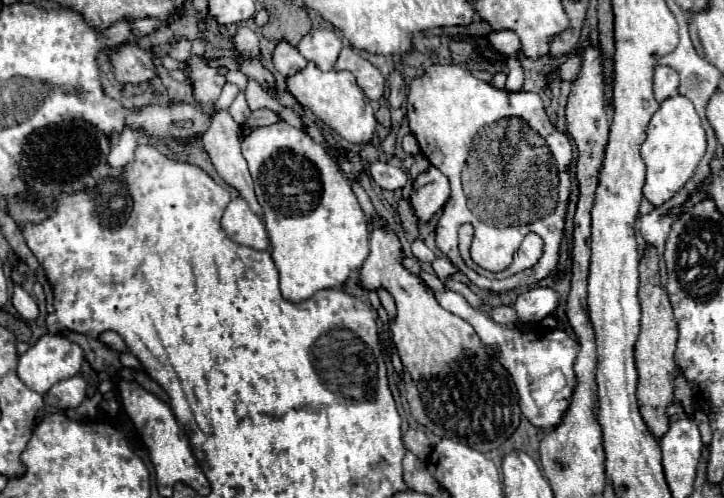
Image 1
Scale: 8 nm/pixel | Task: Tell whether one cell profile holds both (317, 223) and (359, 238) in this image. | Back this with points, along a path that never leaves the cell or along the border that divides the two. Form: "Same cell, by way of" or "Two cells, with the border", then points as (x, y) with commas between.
Same cell, by way of (337, 234)

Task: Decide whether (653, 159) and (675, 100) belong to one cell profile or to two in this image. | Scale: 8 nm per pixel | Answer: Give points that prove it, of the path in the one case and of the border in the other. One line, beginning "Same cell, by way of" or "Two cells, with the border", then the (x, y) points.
Same cell, by way of (667, 133)

